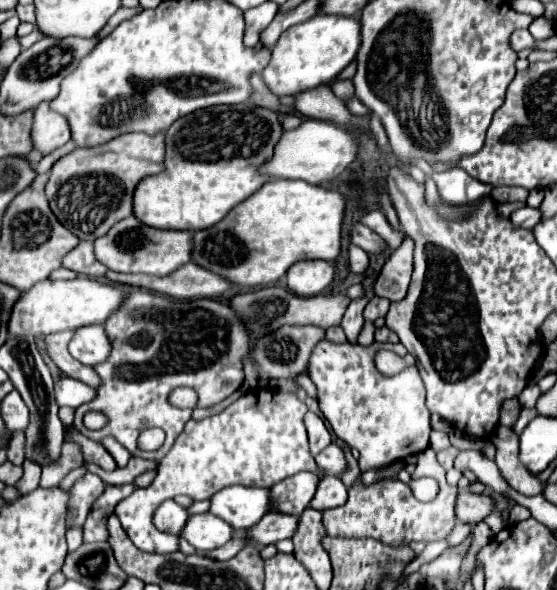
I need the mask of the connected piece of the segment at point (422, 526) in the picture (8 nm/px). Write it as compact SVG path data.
M430 448L418 454L418 466L412 474L412 480L422 476L434 476L438 480L440 490L432 502L416 500L410 486L396 478L374 482L370 486L364 486L362 480L358 478L350 486L348 502L344 506L322 512L326 534L340 538L376 538L384 546L392 546L392 548L408 546L410 542L432 542L446 538L456 524L458 488L446 482L446 470L438 464L436 454Z

